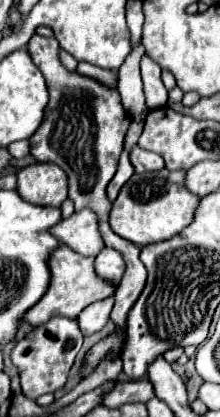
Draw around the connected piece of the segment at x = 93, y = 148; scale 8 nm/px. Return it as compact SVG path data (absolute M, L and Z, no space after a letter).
M34 33L30 37L26 49L28 49L32 61L36 63L36 67L42 71L46 85L48 85L48 93L50 93L50 101L44 111L44 121L36 129L36 135L32 135L28 139L30 155L37 162L56 163L66 171L68 199L72 199L74 209L80 211L80 209L88 207L88 209L96 211L96 217L100 219L100 235L104 239L104 245L116 247L116 251L120 251L124 255L126 273L124 273L120 285L116 287L116 293L114 293L116 303L112 309L112 319L114 319L116 327L124 327L126 313L130 311L130 307L138 299L140 291L144 289L146 267L142 265L142 261L138 257L140 249L134 243L116 235L108 225L108 213L110 213L112 205L106 197L106 185L110 183L110 179L116 173L118 157L122 153L122 143L124 143L124 137L126 137L126 131L128 131L132 119L126 113L126 109L122 107L120 93L116 89L106 87L92 77L72 73L60 63L58 41L54 37L46 39L46 37L40 37L38 33Z

